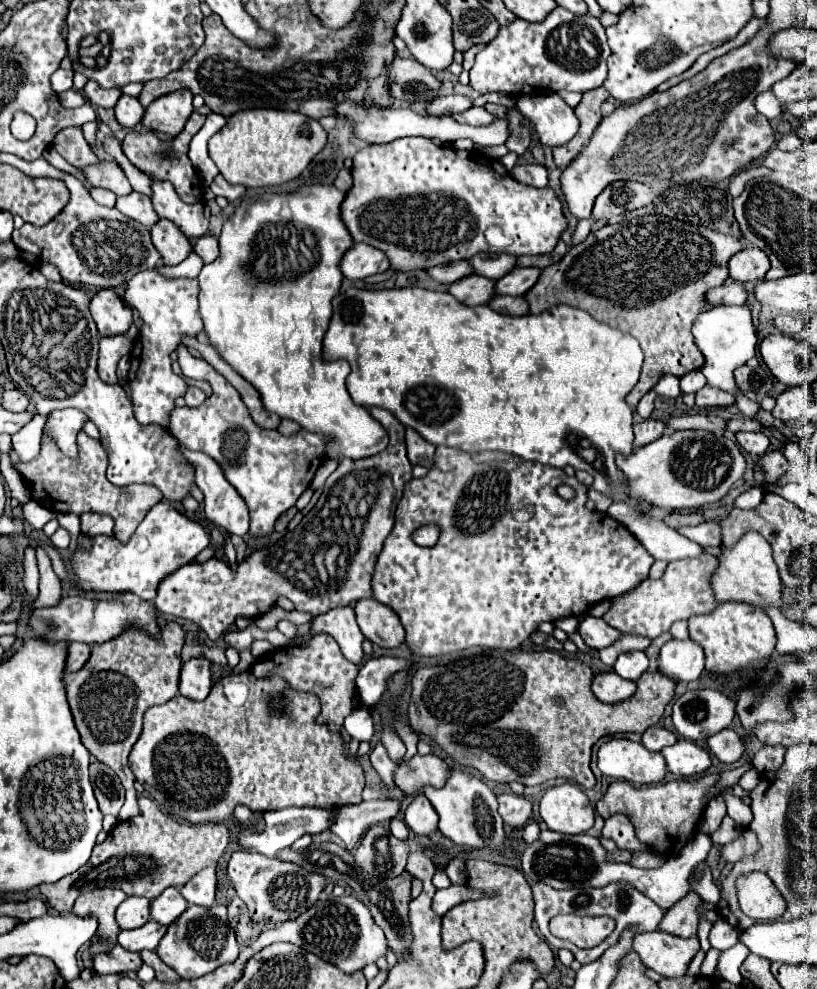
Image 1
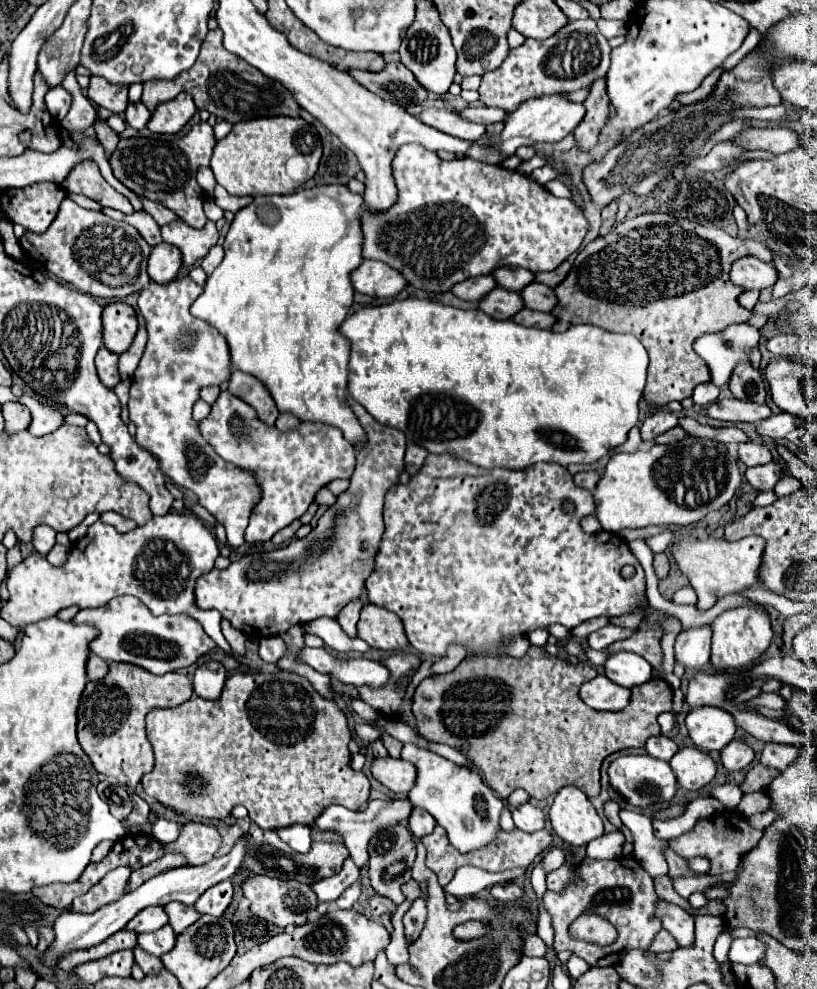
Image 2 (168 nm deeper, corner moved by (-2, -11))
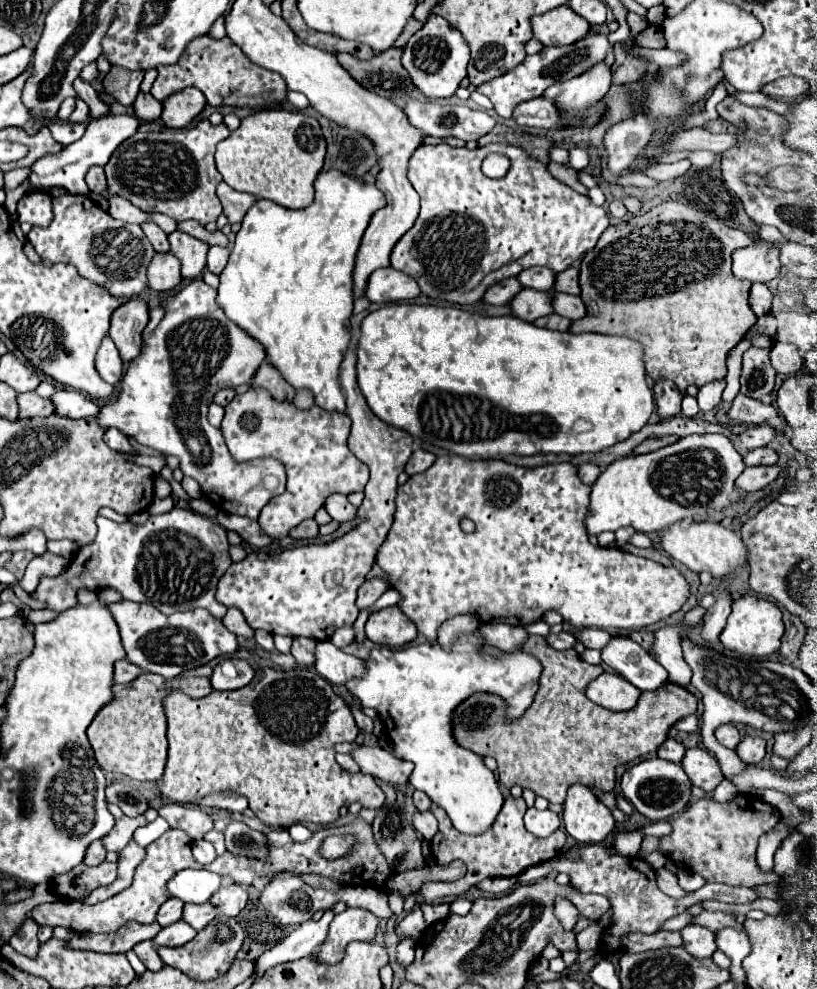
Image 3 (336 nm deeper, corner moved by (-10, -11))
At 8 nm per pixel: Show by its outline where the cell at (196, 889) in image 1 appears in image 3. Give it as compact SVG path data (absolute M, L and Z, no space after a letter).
M227 883L211 897L211 903L221 915L235 917L247 905L247 891L235 883Z

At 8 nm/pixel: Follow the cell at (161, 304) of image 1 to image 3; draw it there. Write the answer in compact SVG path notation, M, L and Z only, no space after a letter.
M193 279L185 283L177 295L161 303L167 309L163 321L153 333L143 337L143 351L131 361L127 373L123 375L117 399L103 405L97 419L107 427L119 429L125 437L133 437L139 445L151 447L163 455L177 455L181 461L181 471L187 477L193 477L199 483L203 495L207 499L213 499L219 509L257 519L269 499L285 491L283 463L271 457L241 463L235 461L225 445L221 431L207 421L207 401L213 401L213 395L223 387L251 383L255 371L265 359L265 347L253 337L249 337L233 321L229 321L223 309L215 303L215 297L217 289L209 287L203 279Z

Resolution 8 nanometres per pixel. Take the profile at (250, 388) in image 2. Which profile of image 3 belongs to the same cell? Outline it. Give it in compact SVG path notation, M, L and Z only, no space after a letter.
M267 359L259 367L259 373L255 373L251 387L263 387L279 401L291 401L295 395L295 389L283 379L283 375Z

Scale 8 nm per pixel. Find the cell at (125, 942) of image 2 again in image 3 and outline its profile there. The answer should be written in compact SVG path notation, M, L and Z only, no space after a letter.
M125 923L117 931L105 935L93 935L93 933L73 935L69 947L97 951L97 953L127 953L133 949L133 945L147 939L155 939L159 931L161 931L159 923L151 923L151 925Z

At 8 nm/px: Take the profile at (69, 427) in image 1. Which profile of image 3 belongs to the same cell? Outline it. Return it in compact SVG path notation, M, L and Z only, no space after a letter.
M113 427L107 429L107 433L105 433L105 443L107 443L111 449L119 451L119 453L125 453L125 455L139 455L139 451L129 443L129 439L127 439L125 435L119 435L119 431L115 431Z

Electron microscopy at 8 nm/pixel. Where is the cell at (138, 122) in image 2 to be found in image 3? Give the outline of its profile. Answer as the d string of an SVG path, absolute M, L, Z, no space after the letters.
M143 91L137 95L133 109L141 121L153 121L159 119L161 115L161 103L151 93L143 93Z

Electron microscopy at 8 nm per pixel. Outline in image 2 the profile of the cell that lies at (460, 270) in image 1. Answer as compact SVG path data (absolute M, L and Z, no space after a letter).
M491 275L471 277L471 279L465 279L463 283L455 283L451 293L459 299L465 299L465 301L479 301L481 295L487 295L495 285L497 283Z

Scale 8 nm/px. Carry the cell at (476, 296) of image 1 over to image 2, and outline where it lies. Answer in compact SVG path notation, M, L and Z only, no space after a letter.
M495 287L479 301L479 309L493 319L511 319L515 311L523 309L523 301L515 291Z

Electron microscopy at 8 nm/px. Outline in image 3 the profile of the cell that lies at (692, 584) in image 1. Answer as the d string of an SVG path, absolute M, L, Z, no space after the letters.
M585 627L585 629L575 629L573 637L583 643L589 649L603 649L607 645L607 641L611 639L611 635L603 629L593 629L593 627Z

